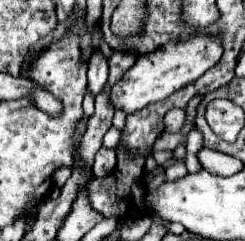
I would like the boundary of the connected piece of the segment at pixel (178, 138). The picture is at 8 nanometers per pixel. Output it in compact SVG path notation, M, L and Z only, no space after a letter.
M164 132L164 134L156 140L154 148L156 148L156 150L170 150L170 152L174 152L180 144L186 146L186 136L184 136L184 134L166 134L166 132Z

